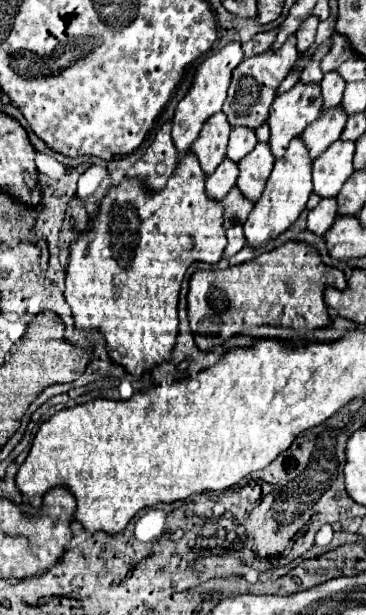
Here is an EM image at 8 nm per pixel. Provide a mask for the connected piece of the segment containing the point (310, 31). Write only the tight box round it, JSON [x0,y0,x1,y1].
[296,16,320,52]

